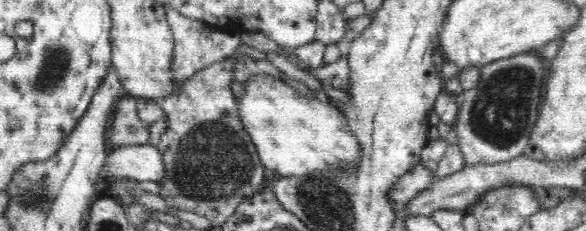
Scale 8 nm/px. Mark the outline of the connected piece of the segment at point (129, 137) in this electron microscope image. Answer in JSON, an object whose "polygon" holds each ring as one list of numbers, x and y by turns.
{"polygon":[[125,94,116,105,115,118,111,124,109,140,113,149,127,145,145,145,150,142,148,125,143,123,136,110,136,101,139,98]]}

